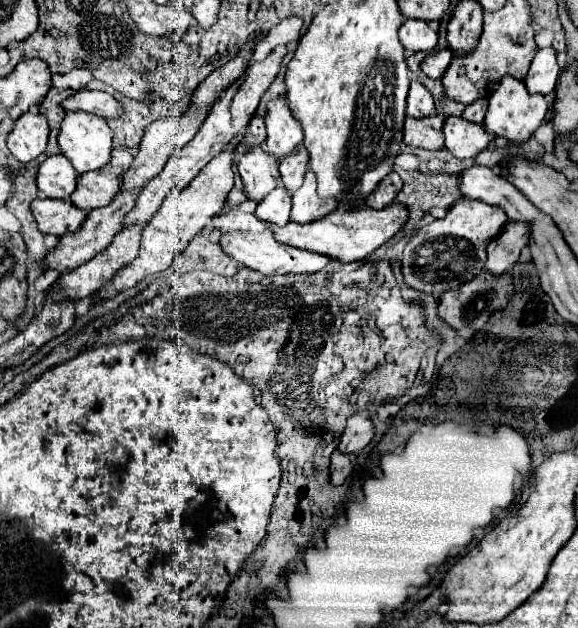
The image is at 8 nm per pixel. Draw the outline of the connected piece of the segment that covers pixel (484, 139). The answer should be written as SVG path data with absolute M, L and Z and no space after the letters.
M455 116L445 120L445 148L451 150L455 158L473 158L493 140L495 136L487 134L481 124Z

